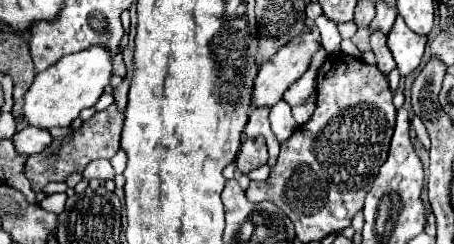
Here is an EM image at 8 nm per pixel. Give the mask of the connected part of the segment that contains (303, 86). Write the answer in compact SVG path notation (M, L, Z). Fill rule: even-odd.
M321 45L319 51L313 55L311 65L309 65L309 69L305 71L305 75L303 75L301 79L297 79L297 81L285 91L285 97L283 97L283 99L285 99L291 107L295 107L295 105L303 105L303 103L309 99L309 95L315 93L317 73L319 73L319 69L321 69L325 57L327 57L327 51L325 51L325 47Z

